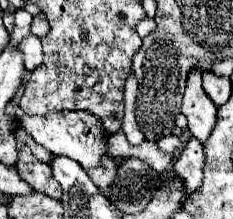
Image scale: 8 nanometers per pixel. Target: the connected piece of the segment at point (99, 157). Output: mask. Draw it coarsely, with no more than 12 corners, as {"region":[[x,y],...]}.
{"region":[[88,111],[26,115],[18,127],[78,161],[104,195],[118,165]]}

